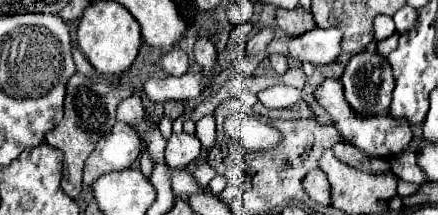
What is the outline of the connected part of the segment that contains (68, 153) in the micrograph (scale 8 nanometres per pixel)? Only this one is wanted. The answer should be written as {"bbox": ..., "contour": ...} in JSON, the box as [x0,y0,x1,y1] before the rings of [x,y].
{"bbox":[46,72,132,198],"contour":[[[78,72],[70,78],[68,82],[68,90],[66,90],[66,104],[64,104],[64,118],[62,122],[46,134],[46,142],[58,150],[62,150],[64,154],[64,174],[66,178],[62,178],[62,190],[70,196],[70,198],[78,198],[80,190],[82,190],[82,168],[86,158],[90,156],[90,152],[94,150],[94,144],[98,144],[98,140],[102,136],[106,136],[106,132],[110,132],[110,128],[116,122],[116,106],[122,98],[128,98],[132,94],[130,88],[126,86],[108,86],[104,82],[92,82],[84,76],[80,76]]]}

